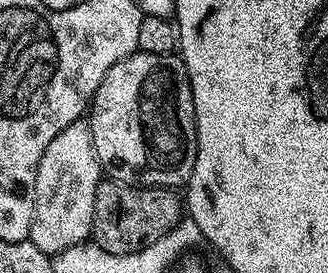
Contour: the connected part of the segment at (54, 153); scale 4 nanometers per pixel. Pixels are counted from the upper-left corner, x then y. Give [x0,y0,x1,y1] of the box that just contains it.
[28,121,103,257]

